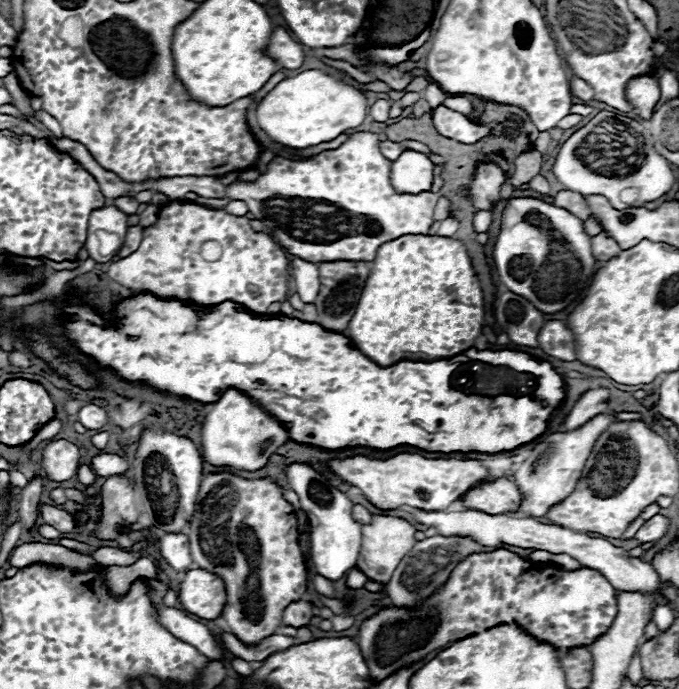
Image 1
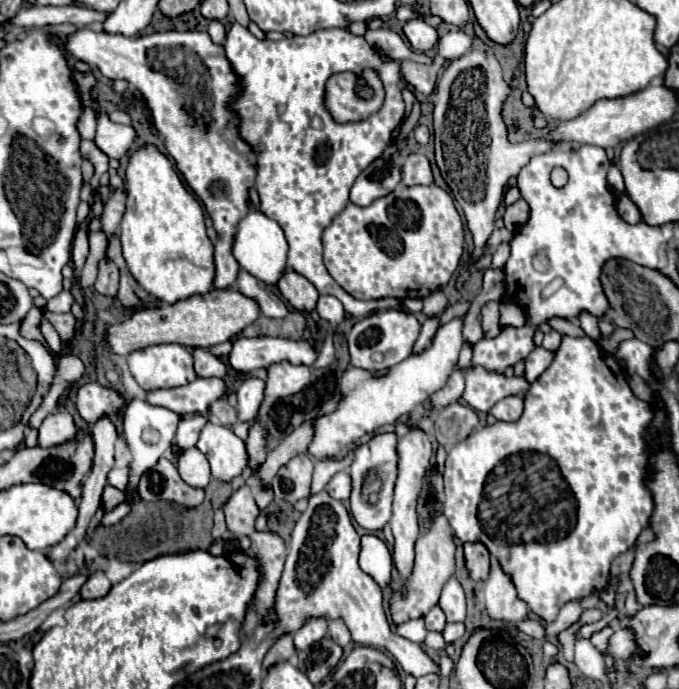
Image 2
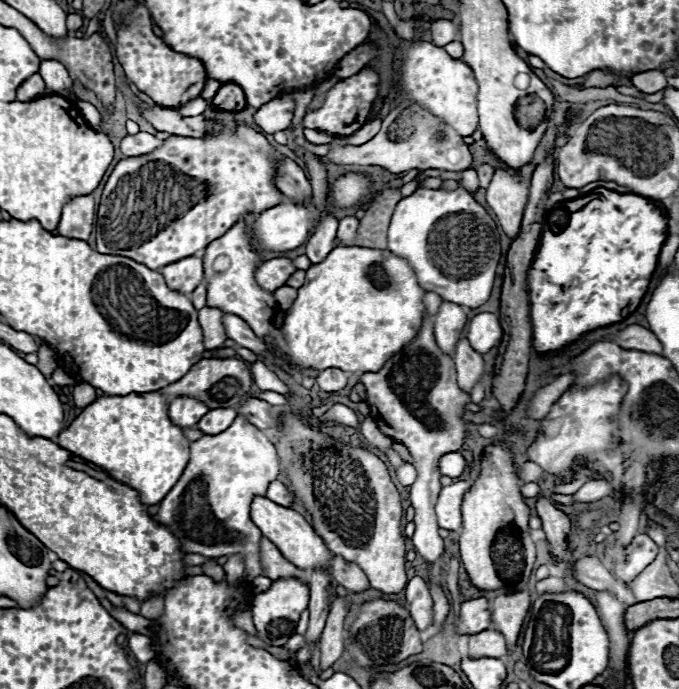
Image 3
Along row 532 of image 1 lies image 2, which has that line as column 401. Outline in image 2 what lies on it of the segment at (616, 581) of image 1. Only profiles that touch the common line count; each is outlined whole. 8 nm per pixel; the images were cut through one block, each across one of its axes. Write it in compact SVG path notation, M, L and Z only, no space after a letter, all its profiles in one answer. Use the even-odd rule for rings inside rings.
M412 430L410 434L406 434L404 438L400 438L398 442L398 480L396 480L396 488L394 488L394 506L392 506L392 518L390 518L390 526L392 526L392 534L394 534L394 566L400 574L402 580L410 578L412 574L412 562L414 562L414 544L416 538L420 536L420 528L418 528L418 520L416 520L416 500L422 494L422 488L426 484L426 472L430 466L430 456L432 456L432 444L430 438L420 432L420 430Z

